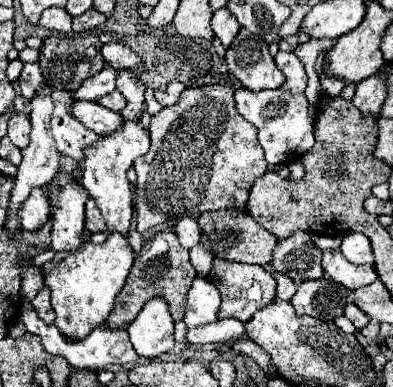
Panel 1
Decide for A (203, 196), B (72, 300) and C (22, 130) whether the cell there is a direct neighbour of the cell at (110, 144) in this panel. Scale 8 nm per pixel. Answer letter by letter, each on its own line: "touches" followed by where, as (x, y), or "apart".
A: touches (147, 150)
B: touches (119, 233)
C: apart

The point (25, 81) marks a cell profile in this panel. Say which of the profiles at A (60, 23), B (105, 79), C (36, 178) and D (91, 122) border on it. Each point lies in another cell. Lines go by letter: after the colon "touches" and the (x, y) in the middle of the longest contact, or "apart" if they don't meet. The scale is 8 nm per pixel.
A: apart
B: apart
C: touches (36, 91)
D: apart

